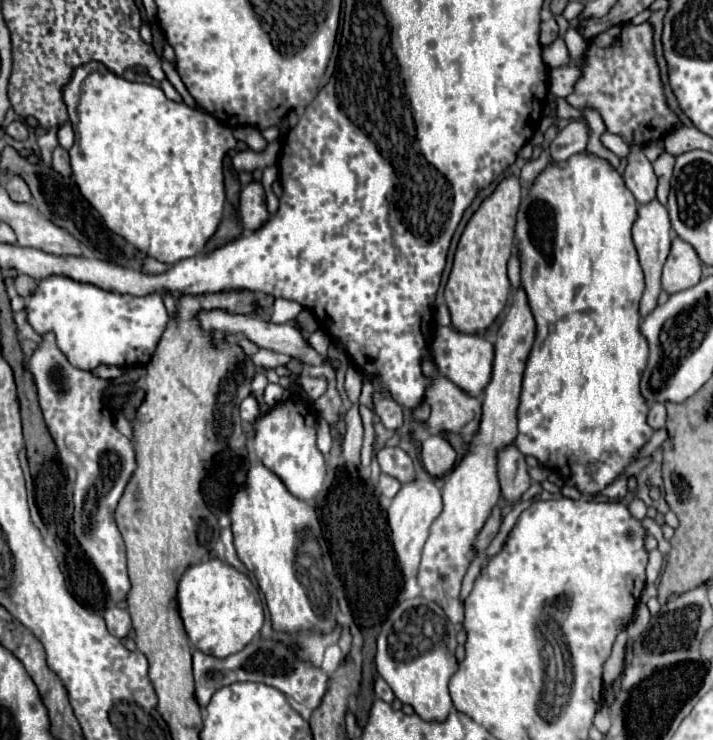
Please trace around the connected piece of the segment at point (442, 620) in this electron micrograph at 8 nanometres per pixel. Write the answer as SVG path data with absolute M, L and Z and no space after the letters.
M425 598L399 602L381 626L377 636L375 666L381 678L391 686L393 694L413 706L415 714L427 722L447 720L453 702L447 690L449 678L457 672L457 630L445 616L443 608Z

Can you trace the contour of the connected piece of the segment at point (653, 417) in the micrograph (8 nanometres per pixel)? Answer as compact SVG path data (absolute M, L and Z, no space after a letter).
M653 404L651 410L649 410L649 418L647 418L649 426L651 426L653 430L663 428L663 426L665 426L665 418L667 418L667 410L665 410L665 406L663 406L663 404Z

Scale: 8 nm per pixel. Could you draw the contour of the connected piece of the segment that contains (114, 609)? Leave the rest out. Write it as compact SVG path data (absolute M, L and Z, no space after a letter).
M117 606L107 607L104 611L104 619L109 632L117 638L125 638L131 630L131 618L129 612Z

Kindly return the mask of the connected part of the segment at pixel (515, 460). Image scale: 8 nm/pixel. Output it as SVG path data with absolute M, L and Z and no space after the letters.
M507 444L497 452L497 470L503 498L515 504L521 498L521 494L531 486L525 456L517 450L515 444Z

